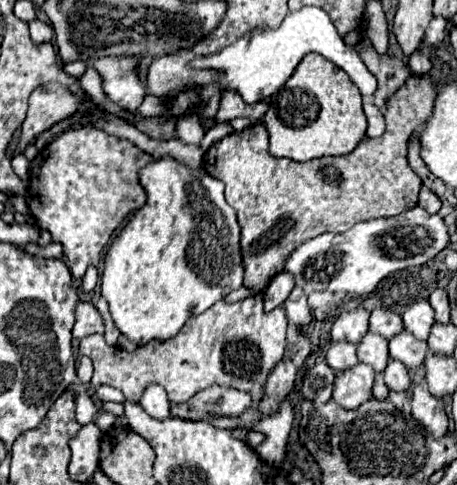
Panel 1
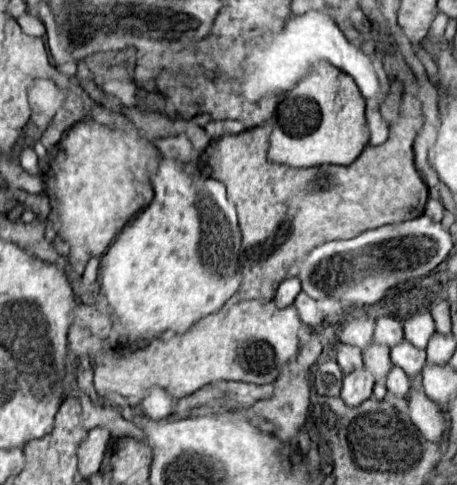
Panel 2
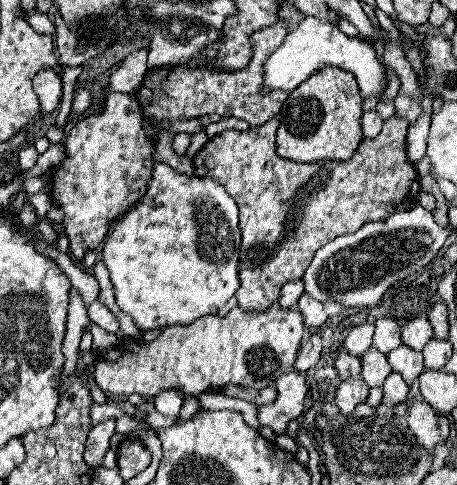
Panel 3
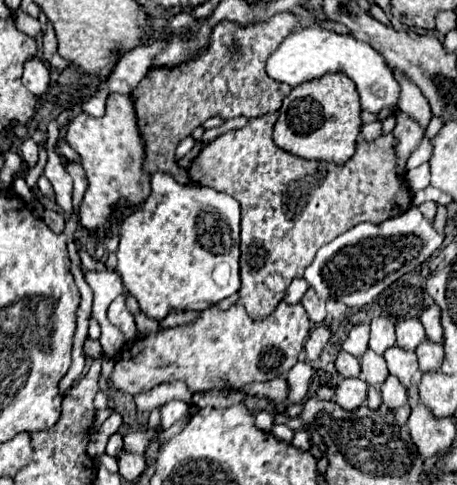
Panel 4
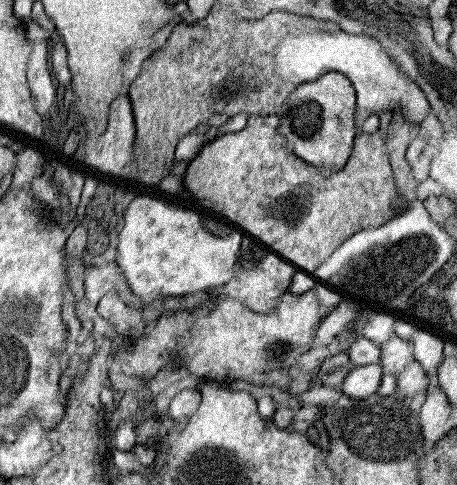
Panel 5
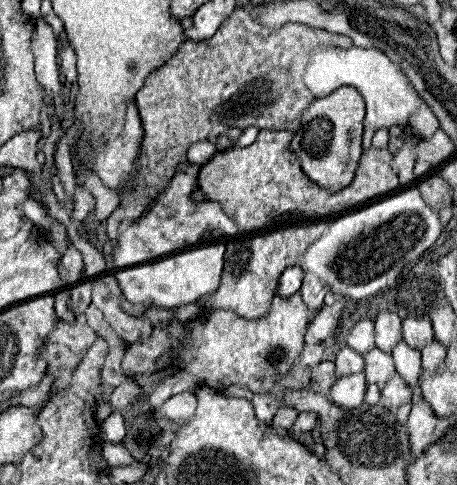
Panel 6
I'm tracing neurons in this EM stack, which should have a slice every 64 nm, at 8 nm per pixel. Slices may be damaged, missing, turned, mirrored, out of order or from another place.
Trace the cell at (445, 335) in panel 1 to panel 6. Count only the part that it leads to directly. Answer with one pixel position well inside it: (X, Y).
(434, 358)

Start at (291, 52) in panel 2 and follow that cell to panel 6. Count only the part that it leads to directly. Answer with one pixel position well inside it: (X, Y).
(391, 98)

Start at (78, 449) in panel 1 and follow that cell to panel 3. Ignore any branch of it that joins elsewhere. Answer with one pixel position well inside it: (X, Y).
(98, 445)

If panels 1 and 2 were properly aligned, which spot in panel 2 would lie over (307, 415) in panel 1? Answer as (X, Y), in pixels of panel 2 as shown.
(318, 407)

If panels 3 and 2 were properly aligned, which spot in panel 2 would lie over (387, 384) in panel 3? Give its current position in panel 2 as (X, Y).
(390, 381)

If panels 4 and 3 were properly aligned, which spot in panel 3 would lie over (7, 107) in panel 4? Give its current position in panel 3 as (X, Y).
(13, 110)

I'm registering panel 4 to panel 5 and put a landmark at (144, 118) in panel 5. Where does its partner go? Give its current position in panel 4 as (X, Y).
(144, 115)

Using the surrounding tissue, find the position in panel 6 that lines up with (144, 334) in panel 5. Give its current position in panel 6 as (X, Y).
(138, 340)

